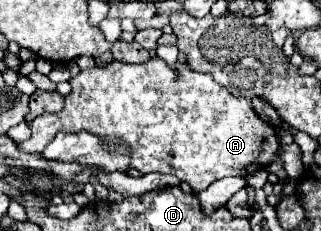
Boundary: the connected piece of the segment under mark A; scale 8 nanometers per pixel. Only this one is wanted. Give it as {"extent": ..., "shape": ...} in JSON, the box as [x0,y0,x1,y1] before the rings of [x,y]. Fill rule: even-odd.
{"extent":[17,56,305,194],"shape":[[[153,56],[145,64],[125,64],[113,60],[107,66],[93,66],[81,70],[71,80],[71,92],[65,96],[65,108],[57,114],[45,114],[35,118],[31,122],[31,130],[31,138],[17,144],[21,152],[41,154],[41,148],[45,148],[45,144],[57,132],[85,130],[95,134],[105,148],[125,144],[131,152],[131,166],[141,174],[175,174],[179,180],[187,182],[195,194],[211,186],[215,180],[227,176],[249,176],[255,170],[261,170],[267,164],[271,164],[275,158],[283,162],[283,168],[289,174],[289,178],[299,178],[305,170],[301,162],[299,144],[281,144],[277,130],[253,110],[249,98],[235,98],[227,88],[219,86],[209,74],[197,74],[189,70],[187,64],[177,64],[177,68],[169,68],[157,56]]]}

